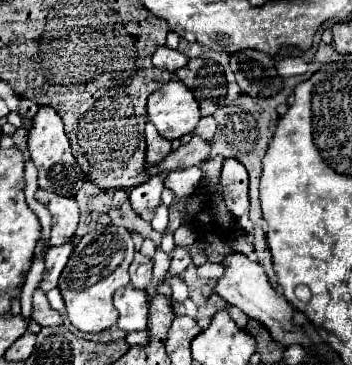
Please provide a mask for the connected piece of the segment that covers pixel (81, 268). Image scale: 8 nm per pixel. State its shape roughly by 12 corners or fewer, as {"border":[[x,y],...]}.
{"border":[[125,228],[93,230],[59,278],[69,322],[117,324],[113,292],[129,284]]}

